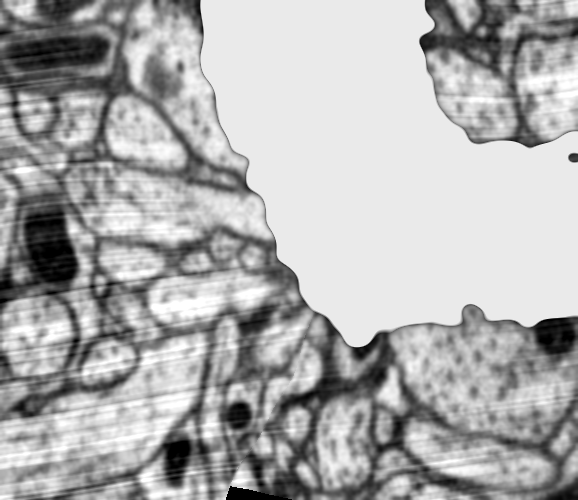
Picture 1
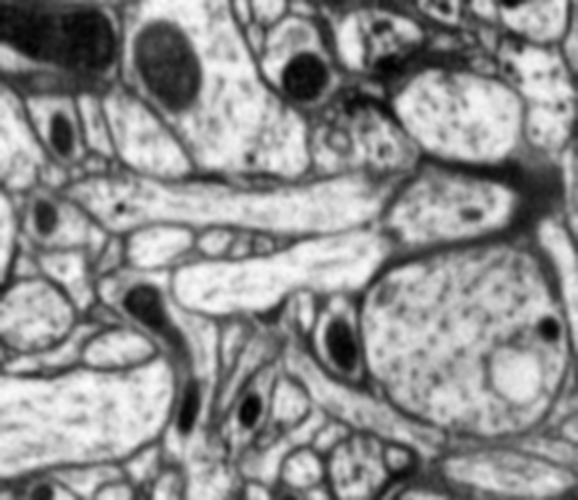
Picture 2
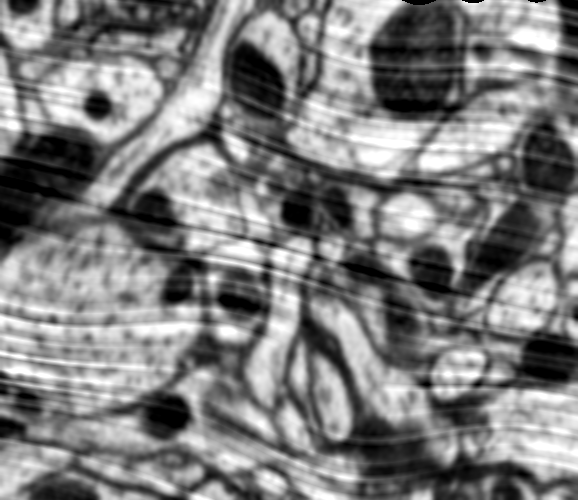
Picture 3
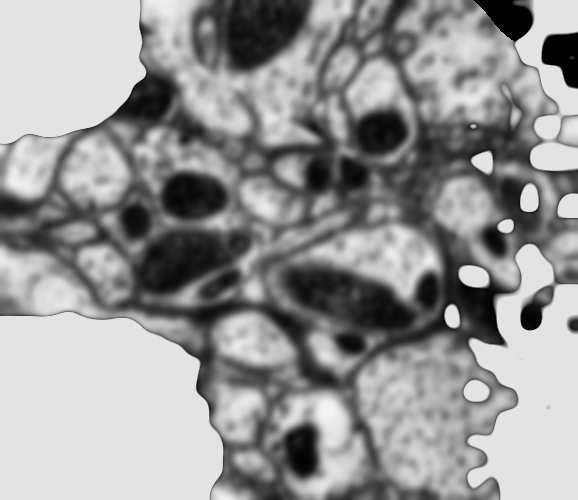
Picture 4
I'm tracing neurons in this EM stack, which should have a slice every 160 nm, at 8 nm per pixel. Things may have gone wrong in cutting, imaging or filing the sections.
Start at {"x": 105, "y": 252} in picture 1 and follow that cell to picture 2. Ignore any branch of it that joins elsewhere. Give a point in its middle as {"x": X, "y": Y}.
{"x": 152, "y": 247}

